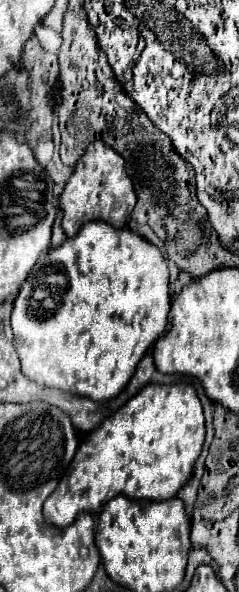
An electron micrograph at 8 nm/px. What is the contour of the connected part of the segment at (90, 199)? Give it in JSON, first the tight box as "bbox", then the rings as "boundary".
{"bbox":[60,140,136,236],"boundary":[[[96,140],[86,148],[64,192],[60,194],[60,208],[64,212],[62,228],[66,236],[76,236],[80,228],[92,220],[106,220],[112,226],[124,226],[134,204],[136,204],[136,194],[132,188],[132,180],[126,174],[122,156],[102,140]]]}

